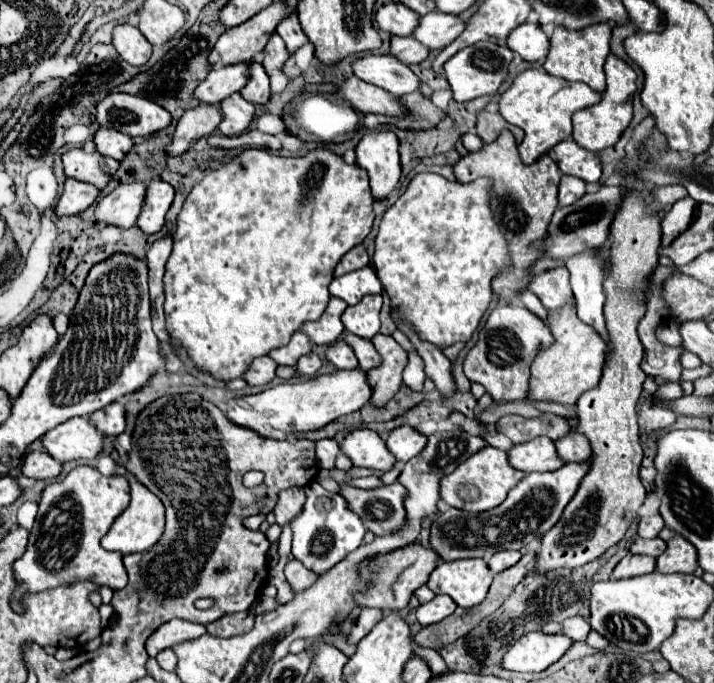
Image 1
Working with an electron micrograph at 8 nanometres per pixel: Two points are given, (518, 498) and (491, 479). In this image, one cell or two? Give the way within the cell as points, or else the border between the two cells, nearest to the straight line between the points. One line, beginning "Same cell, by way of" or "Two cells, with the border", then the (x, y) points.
Two cells, with the border (451, 507), (474, 514), (491, 510), (504, 502), (510, 490), (521, 482), (525, 473)

